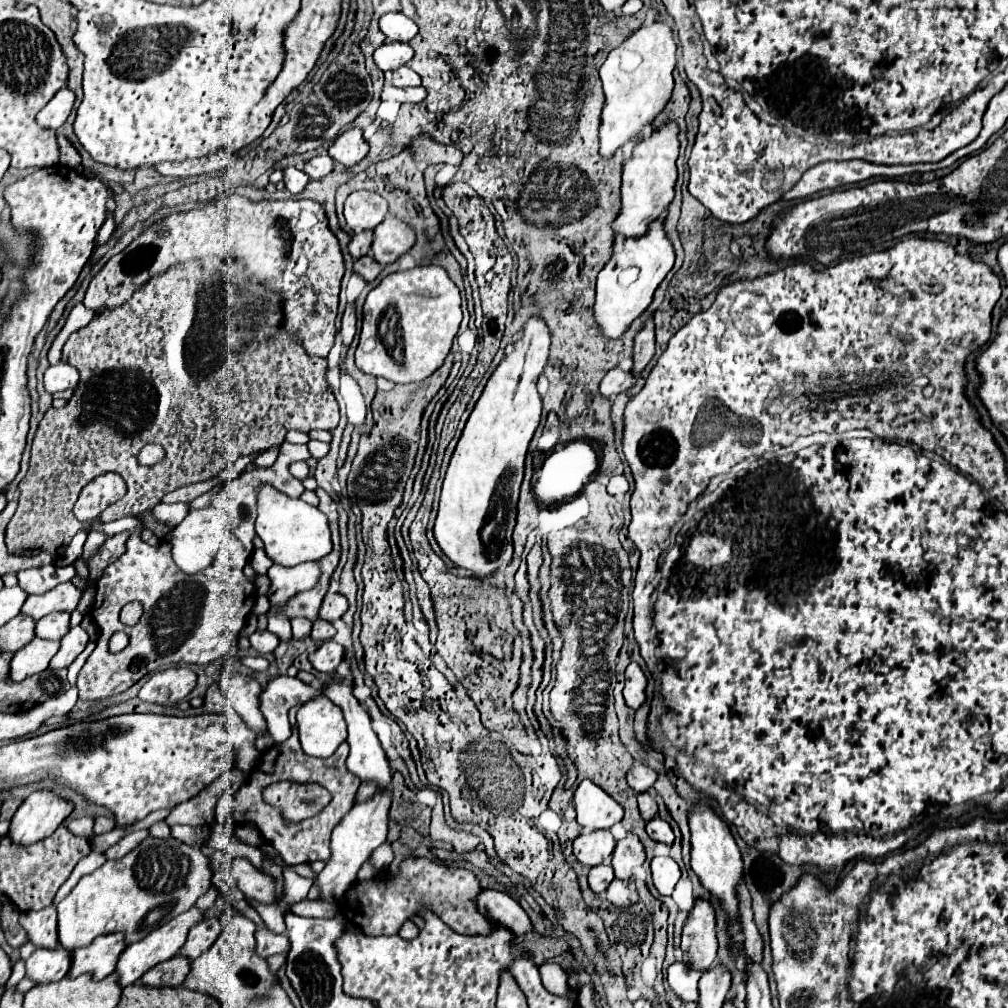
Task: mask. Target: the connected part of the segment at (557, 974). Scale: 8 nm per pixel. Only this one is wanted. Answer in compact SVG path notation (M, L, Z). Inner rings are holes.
M548 963L548 967L540 967L540 975L544 981L544 987L554 993L554 995L562 995L562 997L574 997L576 993L570 993L568 985L566 985L566 971L558 965L558 963Z

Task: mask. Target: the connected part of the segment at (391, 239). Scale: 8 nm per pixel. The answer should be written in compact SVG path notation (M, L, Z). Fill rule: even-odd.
M388 215L376 229L374 229L374 243L372 253L380 265L394 263L400 255L408 253L416 243L416 233L408 223L400 221L398 217Z

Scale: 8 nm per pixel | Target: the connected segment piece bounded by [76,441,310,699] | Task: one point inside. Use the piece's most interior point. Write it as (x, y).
(197, 618)

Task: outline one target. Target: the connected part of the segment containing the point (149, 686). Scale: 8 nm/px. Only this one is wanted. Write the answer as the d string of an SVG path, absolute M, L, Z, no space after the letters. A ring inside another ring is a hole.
M170 667L158 671L140 689L138 697L148 703L170 705L184 699L196 687L196 673L188 667Z

